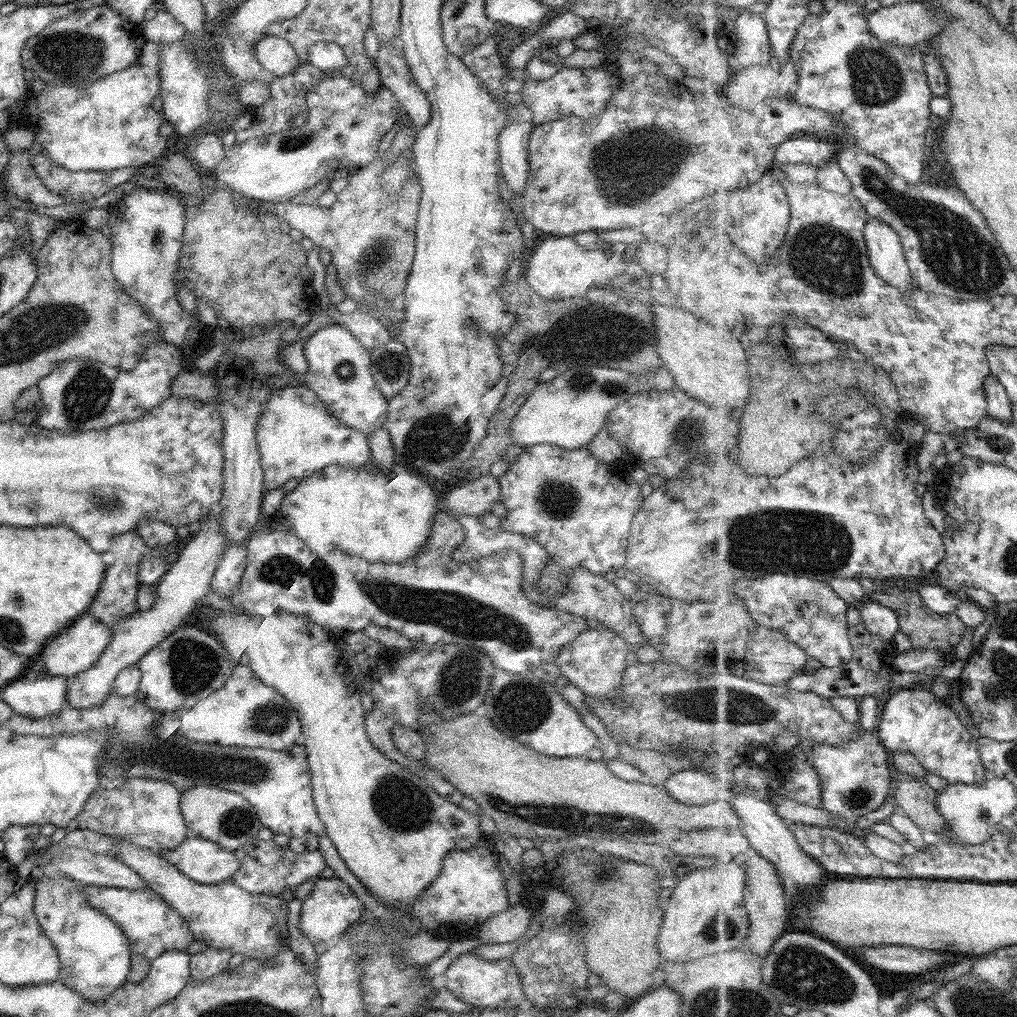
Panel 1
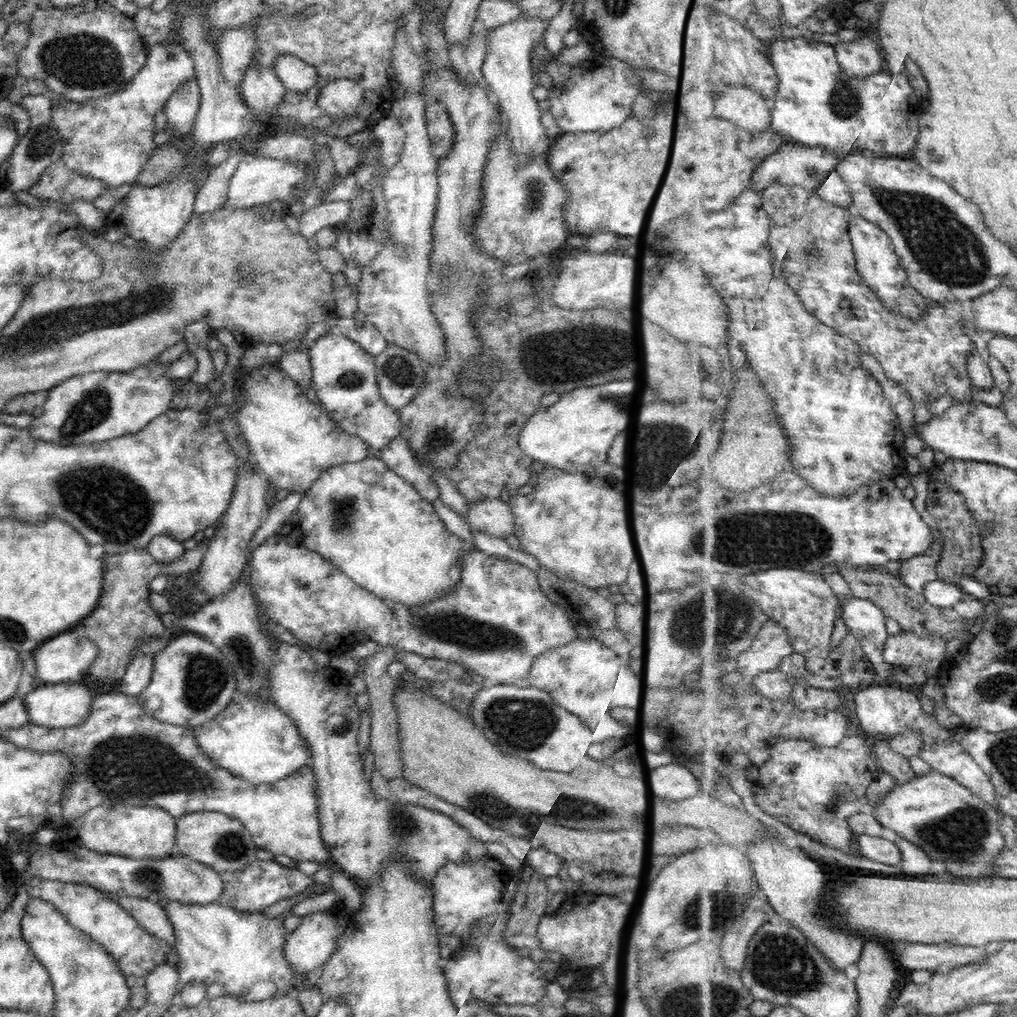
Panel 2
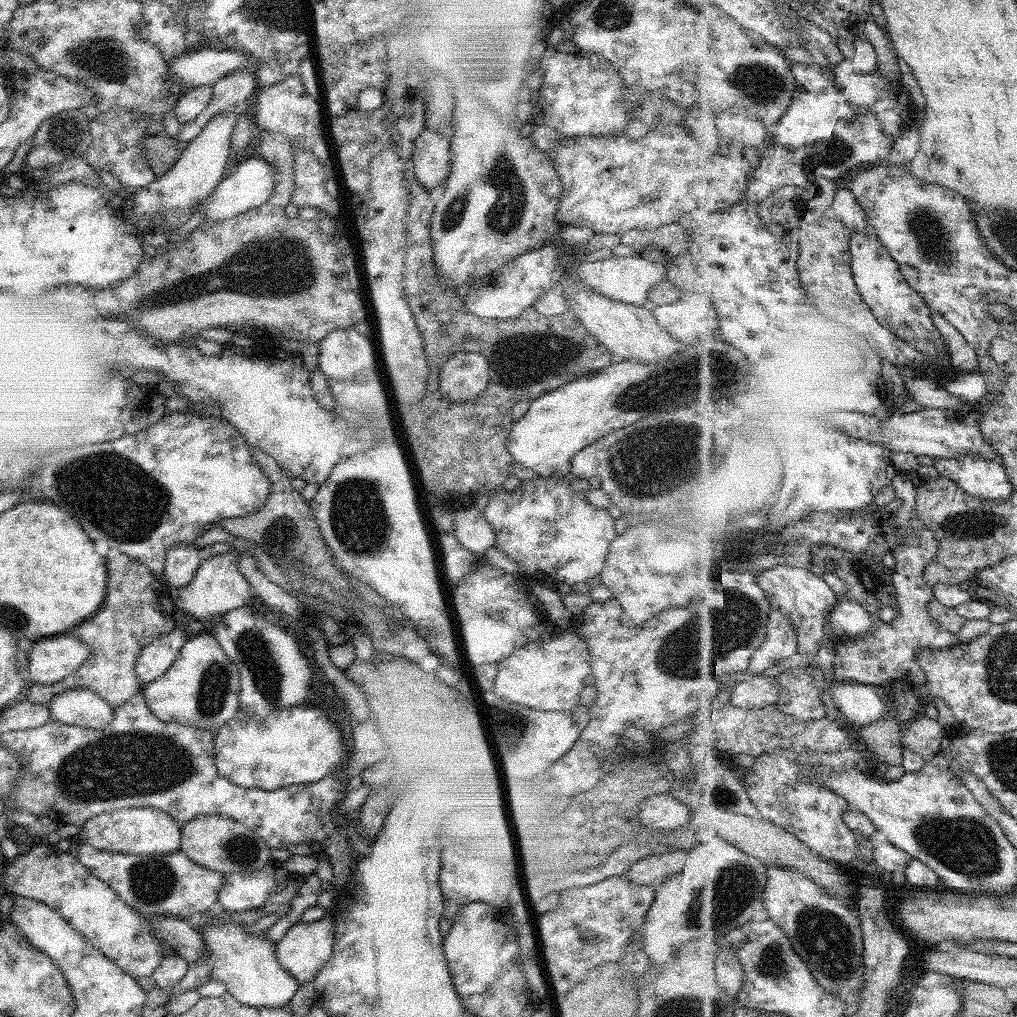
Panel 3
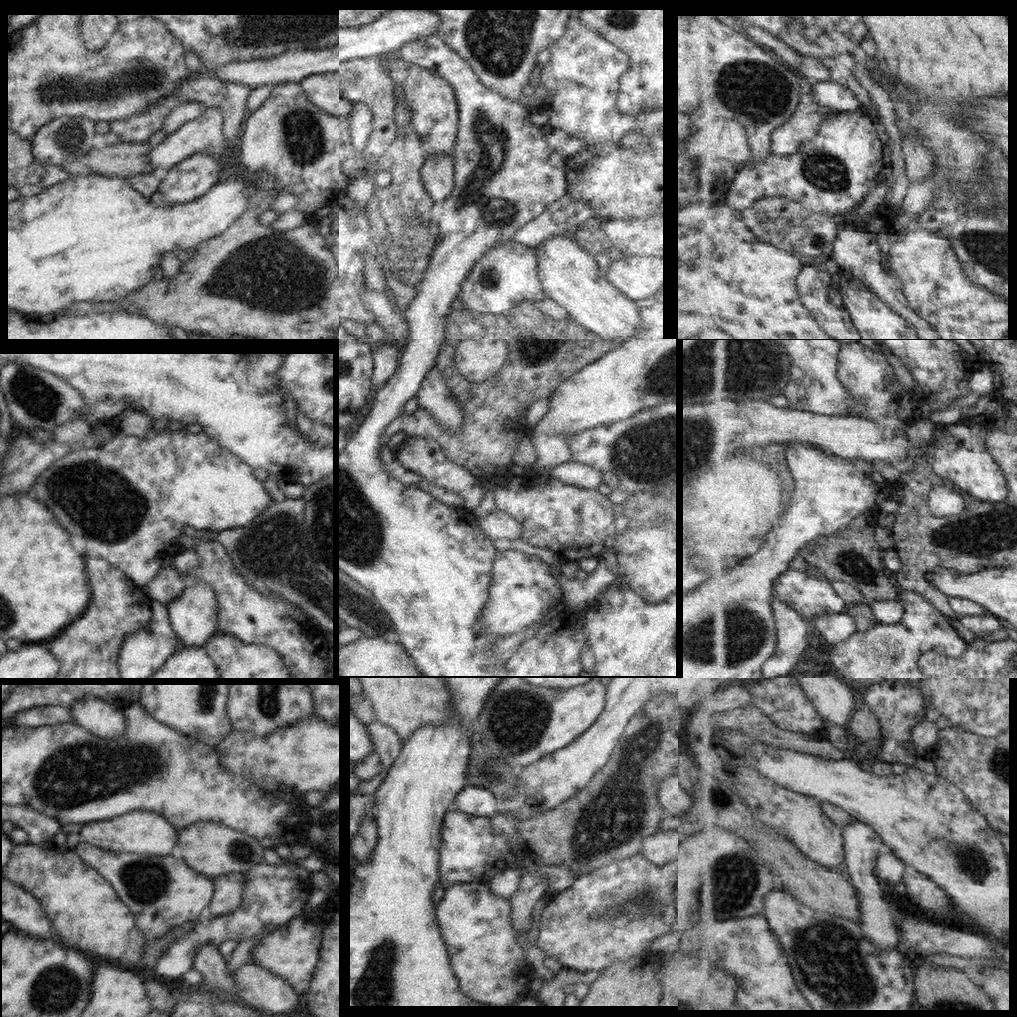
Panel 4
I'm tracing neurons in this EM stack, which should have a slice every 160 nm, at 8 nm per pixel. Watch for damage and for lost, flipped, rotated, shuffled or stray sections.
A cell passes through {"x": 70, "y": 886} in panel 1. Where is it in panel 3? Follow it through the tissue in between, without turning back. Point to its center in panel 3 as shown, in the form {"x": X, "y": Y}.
{"x": 108, "y": 1003}

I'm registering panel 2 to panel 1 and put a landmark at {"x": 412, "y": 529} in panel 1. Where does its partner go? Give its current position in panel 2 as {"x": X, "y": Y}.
{"x": 411, "y": 548}

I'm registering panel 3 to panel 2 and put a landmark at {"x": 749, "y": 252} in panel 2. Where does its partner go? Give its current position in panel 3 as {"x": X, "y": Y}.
{"x": 756, "y": 254}

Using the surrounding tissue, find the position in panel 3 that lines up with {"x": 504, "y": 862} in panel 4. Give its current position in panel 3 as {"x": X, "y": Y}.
{"x": 508, "y": 880}

